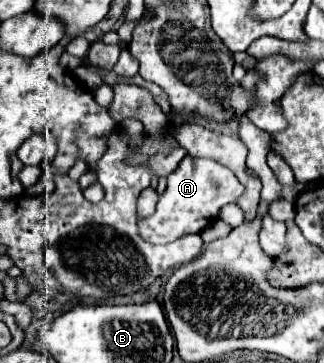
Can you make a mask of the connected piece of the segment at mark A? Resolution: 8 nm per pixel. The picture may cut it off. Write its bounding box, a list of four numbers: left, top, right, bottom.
[137,155,245,245]

